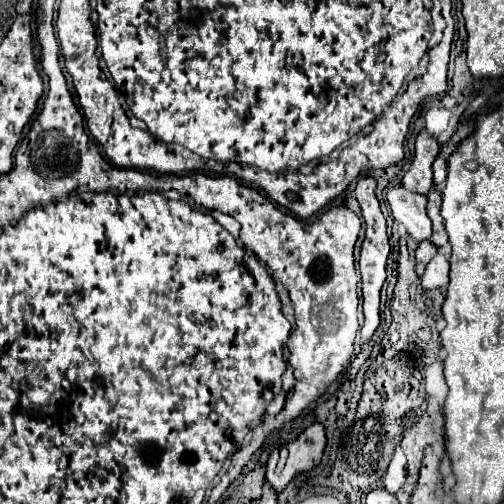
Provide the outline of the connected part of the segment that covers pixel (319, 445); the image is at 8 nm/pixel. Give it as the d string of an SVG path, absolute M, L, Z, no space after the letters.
M315 422L305 428L295 440L275 448L267 462L267 480L281 492L297 472L311 470L321 462L325 450L325 426Z

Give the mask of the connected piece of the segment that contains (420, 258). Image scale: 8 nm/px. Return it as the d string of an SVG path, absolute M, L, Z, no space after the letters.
M425 240L425 242L419 244L419 248L417 248L417 266L415 266L417 276L421 276L425 272L425 266L429 264L429 260L431 260L431 256L435 252L437 252L437 248L429 240Z

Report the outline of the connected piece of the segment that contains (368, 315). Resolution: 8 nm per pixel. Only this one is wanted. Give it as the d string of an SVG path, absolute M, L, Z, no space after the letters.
M365 176L357 182L357 190L355 190L357 200L361 204L361 210L363 210L363 220L365 220L365 240L363 240L361 256L359 256L359 272L361 272L361 282L363 282L363 314L365 314L365 324L361 328L363 340L371 338L379 326L379 290L386 280L387 256L391 250L385 218L379 208L379 200L375 196L375 188L377 188L377 180L371 176Z

